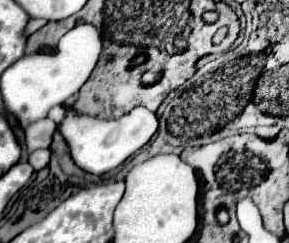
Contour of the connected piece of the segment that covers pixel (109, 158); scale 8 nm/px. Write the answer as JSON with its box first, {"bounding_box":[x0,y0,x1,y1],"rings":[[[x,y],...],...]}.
{"bounding_box":[58,104,158,176],"rings":[[[64,104],[64,112],[66,114],[64,114],[64,120],[60,122],[58,130],[70,148],[72,160],[76,162],[78,168],[82,168],[84,172],[96,174],[96,176],[118,168],[126,158],[130,158],[144,144],[148,144],[148,140],[158,130],[158,118],[142,106],[134,108],[130,114],[122,116],[118,120],[100,120],[96,116],[82,114],[72,104]]]}

